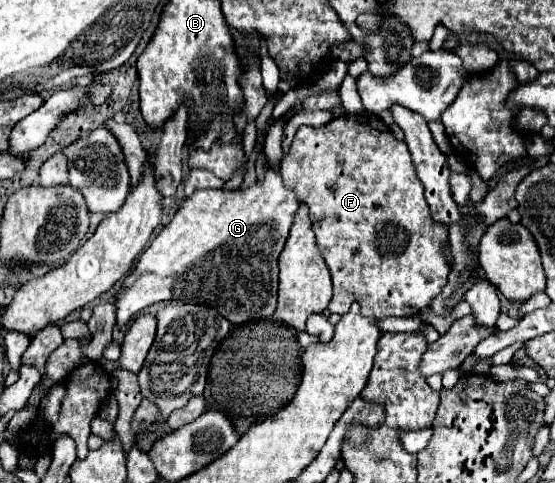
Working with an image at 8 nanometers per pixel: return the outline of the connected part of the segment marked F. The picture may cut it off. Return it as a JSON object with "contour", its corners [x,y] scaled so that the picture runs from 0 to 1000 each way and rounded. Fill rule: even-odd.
{"contour":[[[629,234],[578,263],[542,259],[521,321],[506,333],[506,366],[514,387],[557,424],[575,516],[600,569],[600,615],[589,636],[596,648],[618,652],[636,623],[647,623],[661,656],[737,656],[773,636],[777,619],[795,607],[809,569],[809,545],[798,524],[805,466],[780,458],[733,296],[712,288],[683,238]]]}

